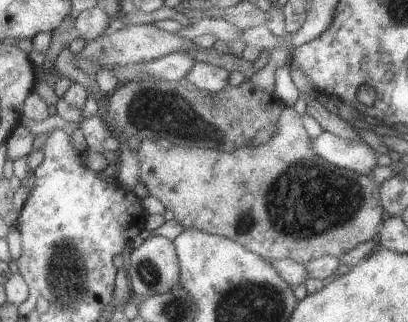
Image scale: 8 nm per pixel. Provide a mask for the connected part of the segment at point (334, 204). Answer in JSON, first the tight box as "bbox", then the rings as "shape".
{"bbox":[137,106,386,264],"shape":[[[285,106],[280,119],[278,119],[278,131],[276,131],[276,135],[270,141],[266,141],[266,143],[262,143],[258,147],[240,147],[240,149],[236,149],[232,153],[224,153],[224,151],[216,151],[216,149],[208,148],[174,146],[168,149],[156,144],[154,140],[143,139],[137,151],[138,161],[140,161],[141,167],[140,182],[147,187],[152,196],[158,198],[163,203],[166,209],[170,209],[173,212],[175,215],[174,219],[182,225],[183,229],[198,229],[209,234],[230,238],[232,241],[257,253],[269,262],[274,261],[274,259],[288,258],[292,259],[292,261],[306,264],[325,255],[339,258],[345,253],[352,251],[357,245],[372,240],[374,235],[379,231],[379,225],[386,218],[386,211],[383,209],[380,199],[381,184],[374,177],[336,167],[336,165],[326,163],[324,159],[320,159],[318,155],[314,154],[311,138],[306,129],[304,129],[303,117],[298,115],[296,109],[290,106]]]}

